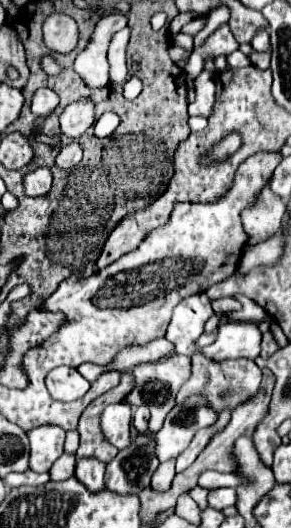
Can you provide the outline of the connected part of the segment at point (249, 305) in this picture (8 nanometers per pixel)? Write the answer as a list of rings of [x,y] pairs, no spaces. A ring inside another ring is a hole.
[[[234,295],[233,297],[243,304],[243,309],[241,309],[241,311],[233,311],[233,313],[229,313],[229,319],[259,323],[266,318],[267,313],[265,310],[257,305],[253,300],[243,295]],[[235,317],[237,318],[235,319]]]

